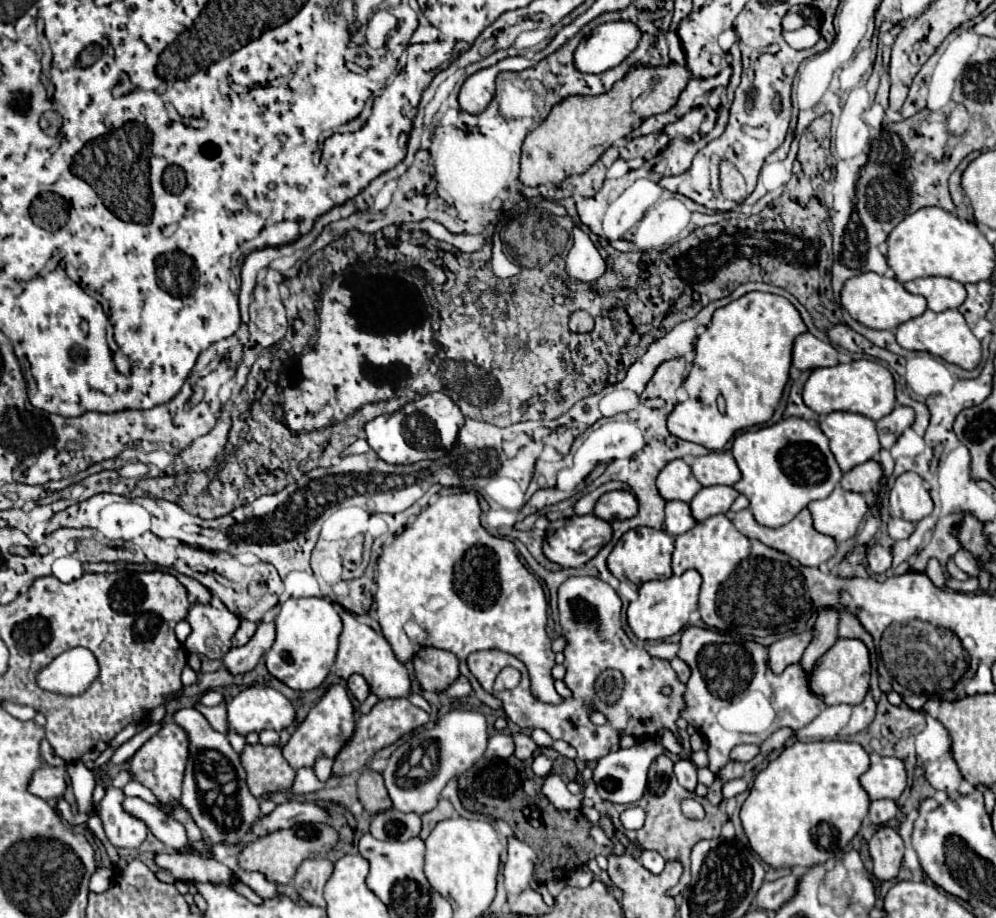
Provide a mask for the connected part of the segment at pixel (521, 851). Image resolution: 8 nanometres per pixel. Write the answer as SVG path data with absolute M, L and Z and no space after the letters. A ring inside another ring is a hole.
M509 839L509 857L503 867L505 875L505 889L513 895L519 895L521 891L529 889L531 879L533 879L533 869L535 869L535 851L521 843L519 839Z

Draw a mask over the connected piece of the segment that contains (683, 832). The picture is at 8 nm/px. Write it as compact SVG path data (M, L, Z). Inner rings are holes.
M659 755L651 767L649 767L649 779L647 779L647 791L645 795L637 801L639 807L645 809L647 813L647 819L645 819L645 825L639 829L639 831L625 831L621 829L619 825L619 813L623 811L623 805L613 805L609 801L601 801L595 805L597 811L605 813L611 817L613 825L617 831L621 831L625 837L629 837L639 849L655 849L659 851L667 861L679 861L683 865L683 875L681 875L681 881L677 883L677 887L673 887L673 891L669 891L669 895L677 895L681 889L685 889L689 885L689 853L693 849L695 843L699 843L701 839L715 839L719 837L721 833L721 827L729 820L729 816L726 810L726 800L723 800L719 807L713 807L705 797L697 797L695 793L689 793L685 791L679 783L677 783L677 777L673 773L673 761L667 757L667 755ZM687 797L695 797L707 811L707 817L703 821L691 821L687 817L683 817L681 813L681 801L687 799Z

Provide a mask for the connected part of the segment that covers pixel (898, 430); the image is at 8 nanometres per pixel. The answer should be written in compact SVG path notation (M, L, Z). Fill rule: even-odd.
M897 405L893 409L893 413L879 419L877 433L879 433L881 447L891 449L893 443L901 437L901 433L913 425L913 419L915 419L915 411L911 407L903 407L903 405Z

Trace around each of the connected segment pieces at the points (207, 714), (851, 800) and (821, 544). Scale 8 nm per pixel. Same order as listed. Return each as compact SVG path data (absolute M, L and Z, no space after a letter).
M226 703L217 705L217 707L205 707L205 705L197 705L197 711L203 713L203 717L213 725L213 729L227 729L227 707Z
M797 741L791 747L785 747L783 753L755 777L753 789L749 791L749 797L741 807L741 823L751 849L773 869L795 867L795 865L813 867L825 863L829 857L833 859L859 833L861 821L867 815L871 799L859 783L859 777L867 769L869 769L869 755L857 743Z
M743 509L743 511L739 511L739 513L727 511L725 515L727 515L727 517L731 519L731 523L739 529L739 533L743 533L745 537L757 539L757 541L761 541L763 545L767 545L767 547L771 547L771 549L777 549L777 551L781 551L781 553L797 559L797 561L799 561L801 565L805 565L805 567L817 567L819 563L829 561L829 559L835 555L835 541L833 541L831 537L821 535L821 533L817 533L817 531L813 529L813 519L811 519L811 513L809 513L807 509L803 509L791 523L787 523L787 525L783 525L783 527L777 527L777 529L769 529L769 527L759 525L749 509Z

